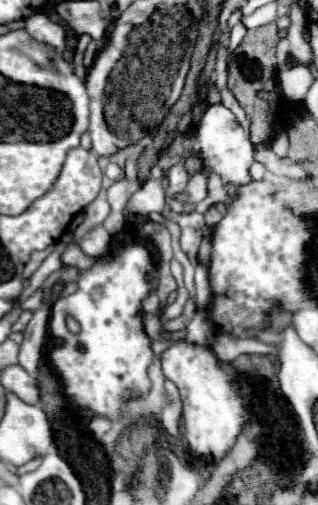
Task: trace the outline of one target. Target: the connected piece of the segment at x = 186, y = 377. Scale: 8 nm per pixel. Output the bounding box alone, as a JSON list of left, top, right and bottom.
[162,342,244,460]

